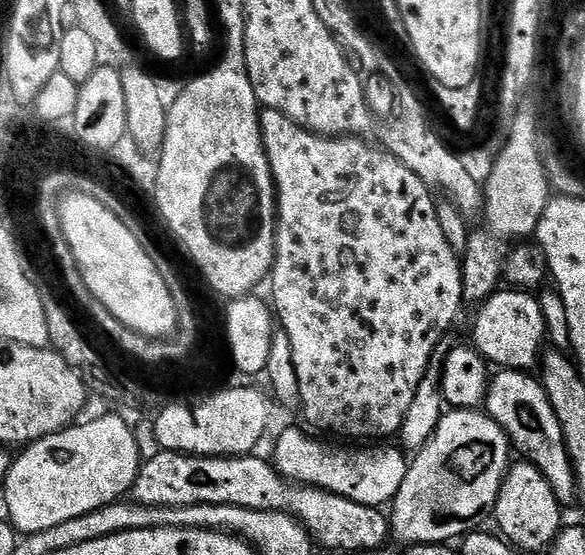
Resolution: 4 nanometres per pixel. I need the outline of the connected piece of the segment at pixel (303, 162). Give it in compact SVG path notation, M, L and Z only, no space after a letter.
M263 109L260 117L262 143L266 145L266 155L274 173L274 188L278 191L278 240L274 250L274 268L268 275L268 287L274 297L272 310L280 323L280 329L288 336L288 340L292 340L292 364L296 364L296 380L300 380L300 413L306 417L307 427L315 426L338 438L393 439L404 424L414 393L420 387L434 350L442 338L451 333L458 313L464 309L462 258L459 251L448 244L440 228L438 202L433 198L435 195L431 187L420 180L412 168L405 166L397 153L389 154L378 146L369 146L366 143L369 141L362 136L328 138L324 134L313 134L275 110Z

